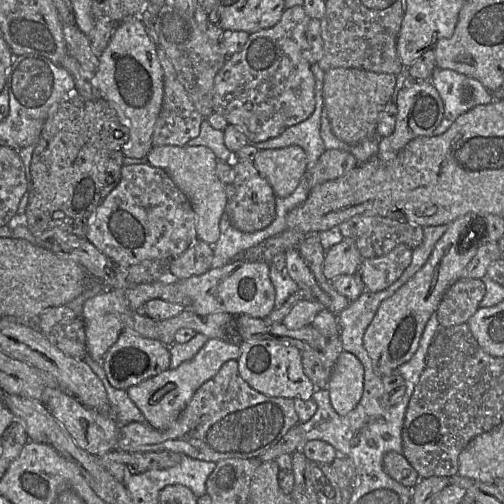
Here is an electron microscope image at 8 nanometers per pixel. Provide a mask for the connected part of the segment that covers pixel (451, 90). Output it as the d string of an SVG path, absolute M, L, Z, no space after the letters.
M435 69L430 82L444 103L443 119L433 135L446 132L460 115L473 107L496 100L494 94L478 80L450 69Z

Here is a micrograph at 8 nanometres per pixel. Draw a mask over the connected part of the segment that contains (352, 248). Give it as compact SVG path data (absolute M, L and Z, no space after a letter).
M344 238L340 243L325 252L323 274L330 281L341 275L359 272L363 258L351 238Z

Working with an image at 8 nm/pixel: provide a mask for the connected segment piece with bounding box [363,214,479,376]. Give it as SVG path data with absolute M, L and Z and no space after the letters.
M466 214L451 222L422 268L380 304L363 336L363 345L380 376L392 374L412 358L430 316L437 311L447 289L460 279L461 272L475 256L479 246L467 243L465 232L477 217L478 214Z

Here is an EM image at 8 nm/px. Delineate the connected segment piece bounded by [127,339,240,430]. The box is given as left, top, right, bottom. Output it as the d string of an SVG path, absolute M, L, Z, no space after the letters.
M208 339L196 355L175 369L167 369L137 385L131 386L127 393L145 417L146 423L158 430L165 430L179 416L195 392L209 379L214 377L221 366L240 356L239 342Z

